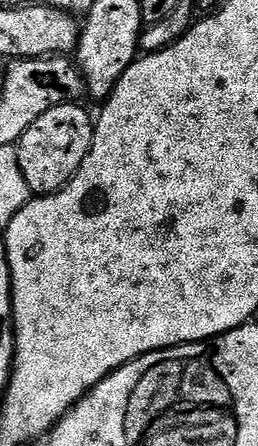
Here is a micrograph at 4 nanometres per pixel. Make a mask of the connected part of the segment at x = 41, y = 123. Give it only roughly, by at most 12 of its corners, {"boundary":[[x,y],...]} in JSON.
{"boundary":[[79,103],[46,110],[16,145],[33,194],[75,178],[94,120]]}

